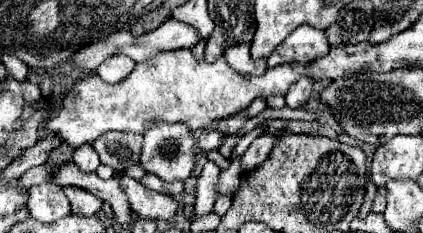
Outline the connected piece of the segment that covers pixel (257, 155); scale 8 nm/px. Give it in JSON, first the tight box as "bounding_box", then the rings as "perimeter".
{"bounding_box":[242,134,276,170],"perimeter":[[[262,134],[258,136],[250,148],[242,154],[242,168],[244,170],[252,170],[252,168],[258,168],[270,154],[270,148],[274,148],[274,142],[276,142],[276,136],[274,134]]]}

